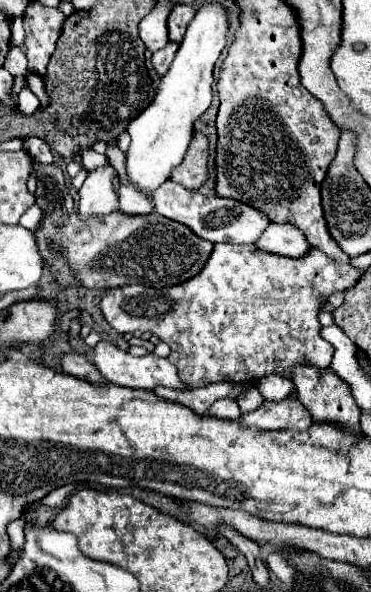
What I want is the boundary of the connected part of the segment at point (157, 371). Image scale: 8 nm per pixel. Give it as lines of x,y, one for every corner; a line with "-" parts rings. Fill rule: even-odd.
101,340
95,346
93,360
95,360
97,370
103,374
103,378
111,384
119,384
119,386
125,386
125,388
139,388
139,390
155,390
157,386
167,386
167,388
173,388
173,390
191,390
191,386
181,382
181,378
177,376
177,368
167,358
159,358
153,352
149,352
141,358
135,358
129,352
119,350
111,342

